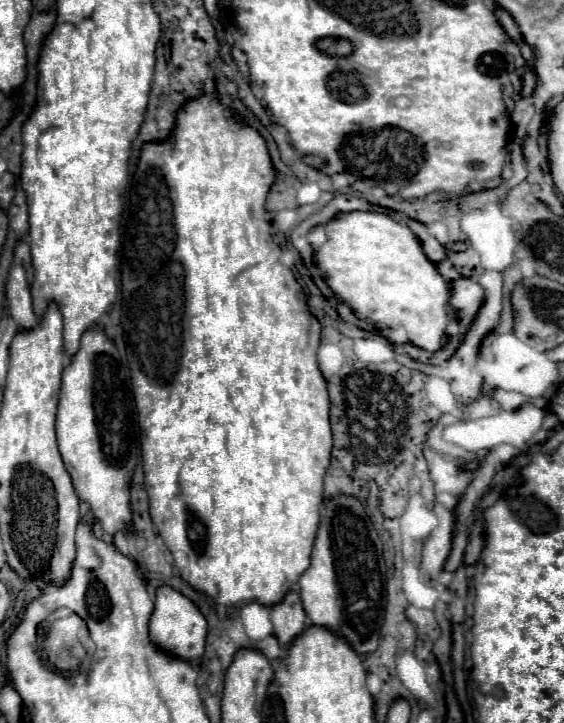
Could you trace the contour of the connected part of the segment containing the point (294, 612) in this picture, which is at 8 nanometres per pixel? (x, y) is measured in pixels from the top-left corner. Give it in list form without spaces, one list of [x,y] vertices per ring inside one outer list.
[[[288,592],[286,598],[270,608],[270,618],[274,624],[274,636],[280,646],[290,646],[310,624],[302,612],[302,602],[298,592]]]

